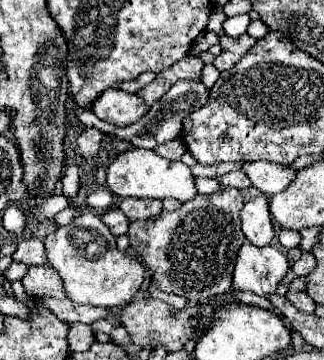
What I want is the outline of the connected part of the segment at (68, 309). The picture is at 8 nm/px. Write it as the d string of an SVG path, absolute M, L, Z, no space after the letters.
M29 266L29 274L25 274L21 280L27 296L41 298L43 304L63 322L87 324L107 318L109 314L107 308L81 306L65 298L65 290L61 290L61 278L57 278L53 266Z

